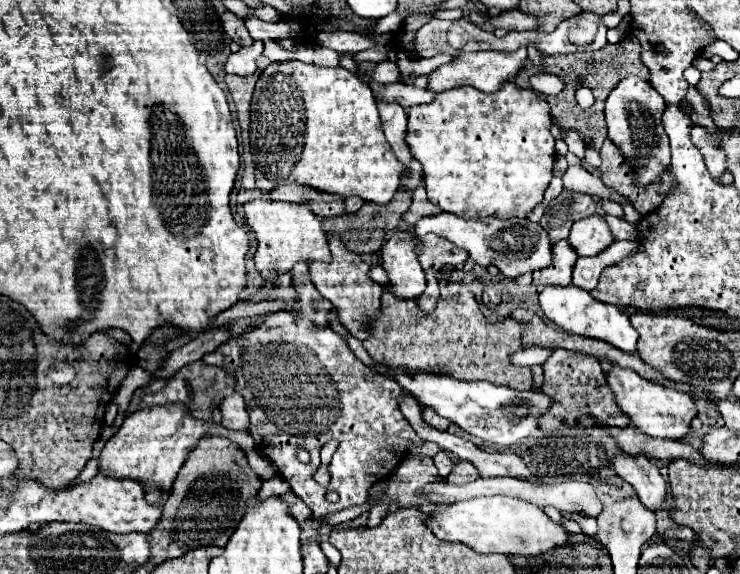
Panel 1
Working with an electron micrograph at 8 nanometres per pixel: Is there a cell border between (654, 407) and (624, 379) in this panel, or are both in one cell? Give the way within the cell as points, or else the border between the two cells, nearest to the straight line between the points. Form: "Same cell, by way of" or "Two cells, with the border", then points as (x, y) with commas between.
Same cell, by way of (631, 395), (626, 388)

